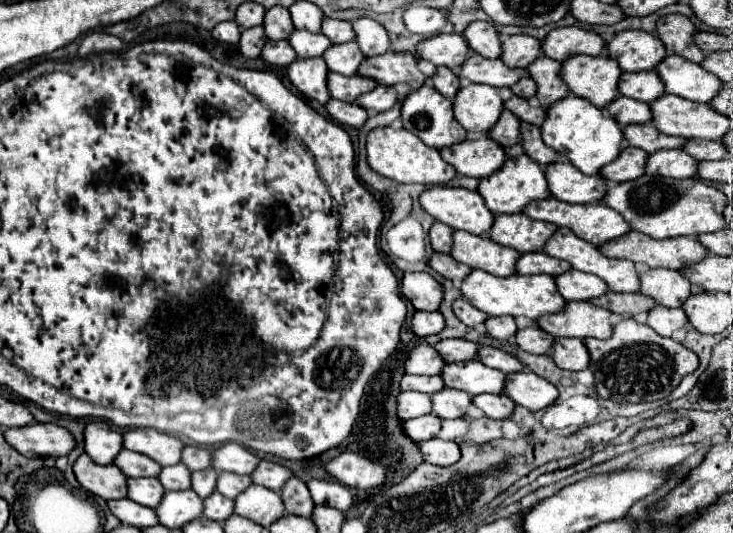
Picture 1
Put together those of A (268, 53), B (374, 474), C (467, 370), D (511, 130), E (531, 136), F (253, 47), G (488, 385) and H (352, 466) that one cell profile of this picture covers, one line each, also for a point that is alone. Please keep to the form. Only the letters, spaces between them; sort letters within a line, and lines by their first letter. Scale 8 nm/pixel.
A
B H
C G
D
E
F

